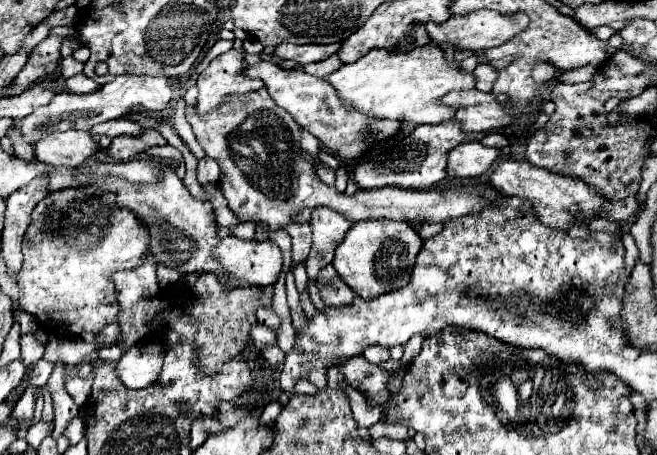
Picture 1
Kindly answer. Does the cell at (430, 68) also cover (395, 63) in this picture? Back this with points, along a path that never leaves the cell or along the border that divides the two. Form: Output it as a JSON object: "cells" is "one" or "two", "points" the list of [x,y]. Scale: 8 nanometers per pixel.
{"cells":"one","points":[[411,64]]}

